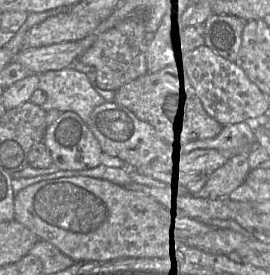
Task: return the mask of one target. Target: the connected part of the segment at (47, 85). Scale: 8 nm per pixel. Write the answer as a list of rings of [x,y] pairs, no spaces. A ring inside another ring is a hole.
[[[73,67],[40,74],[38,89],[47,94],[47,100],[42,105],[46,111],[72,111],[85,123],[91,111],[104,103],[87,76]]]

